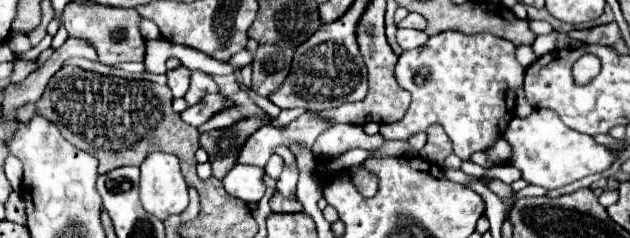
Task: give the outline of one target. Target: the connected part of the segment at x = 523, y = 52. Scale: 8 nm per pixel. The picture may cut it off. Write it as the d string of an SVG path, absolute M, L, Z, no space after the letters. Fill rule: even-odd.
M521 45L517 47L515 51L515 57L517 61L519 61L519 63L525 68L529 67L529 65L538 59L532 49L532 46L530 45Z

